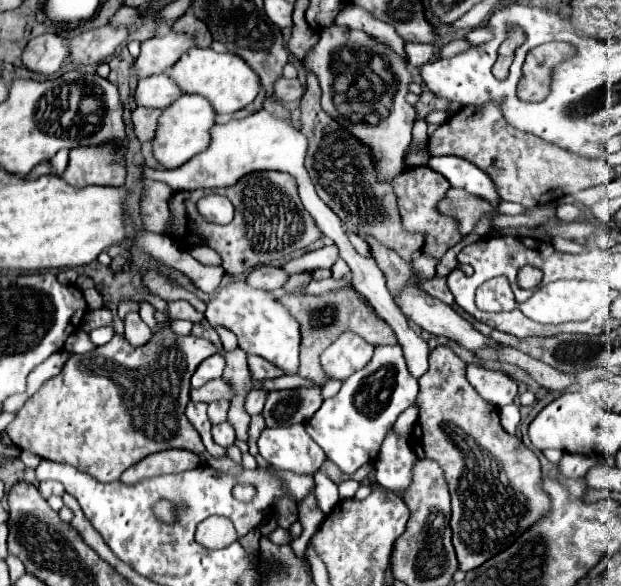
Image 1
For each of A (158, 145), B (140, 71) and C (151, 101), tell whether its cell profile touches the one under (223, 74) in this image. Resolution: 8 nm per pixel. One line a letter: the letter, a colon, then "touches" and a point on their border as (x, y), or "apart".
A: touches (205, 99)
B: touches (179, 58)
C: touches (175, 82)

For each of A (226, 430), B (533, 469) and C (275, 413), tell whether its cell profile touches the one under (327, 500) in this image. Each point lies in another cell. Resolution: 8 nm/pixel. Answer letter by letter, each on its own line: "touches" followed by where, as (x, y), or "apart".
A: apart
B: apart
C: apart

